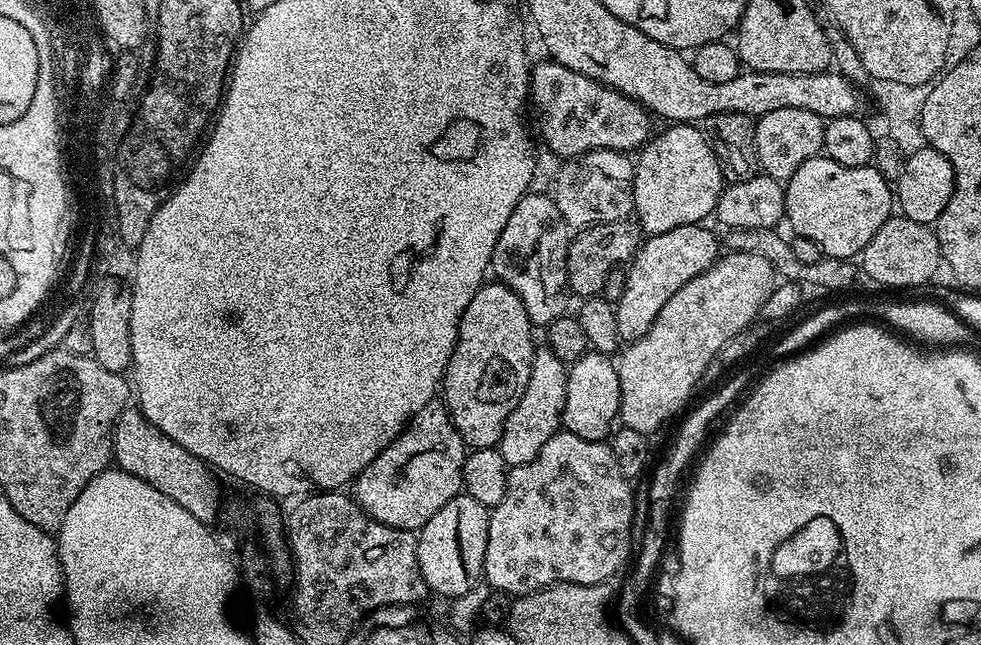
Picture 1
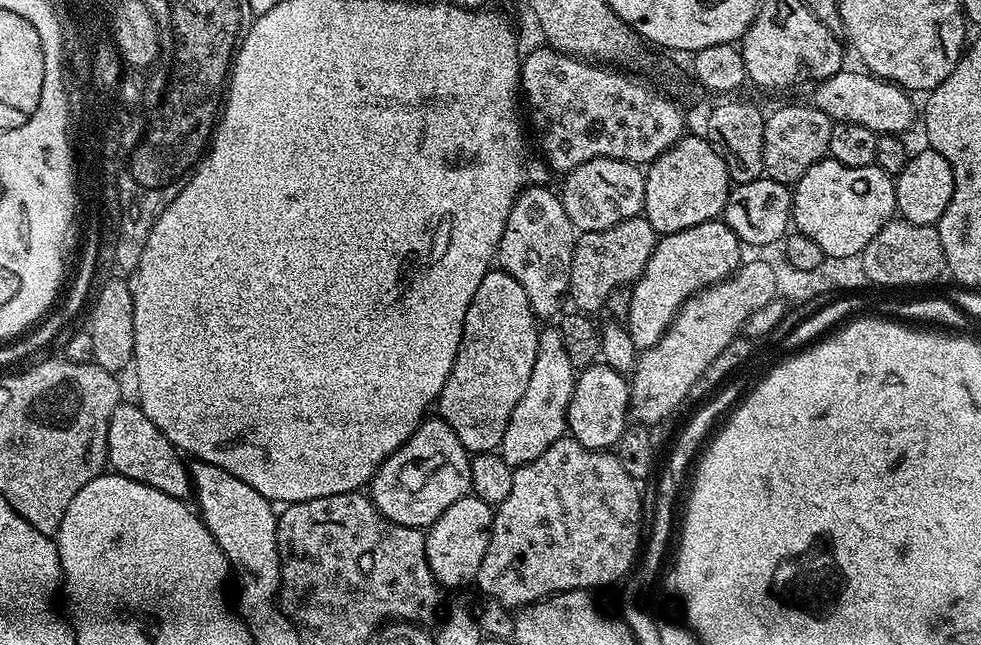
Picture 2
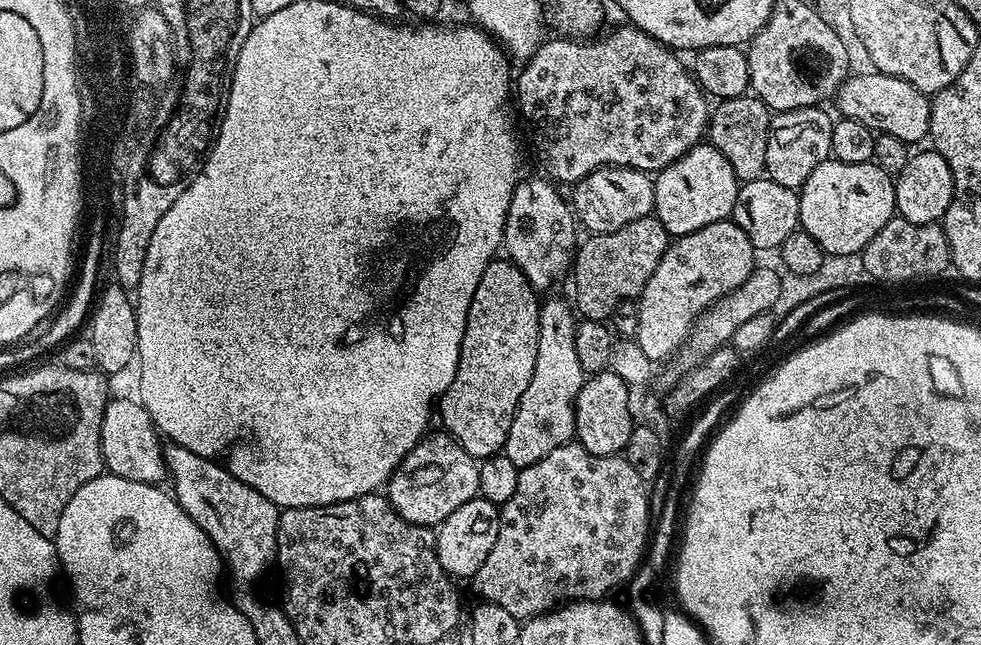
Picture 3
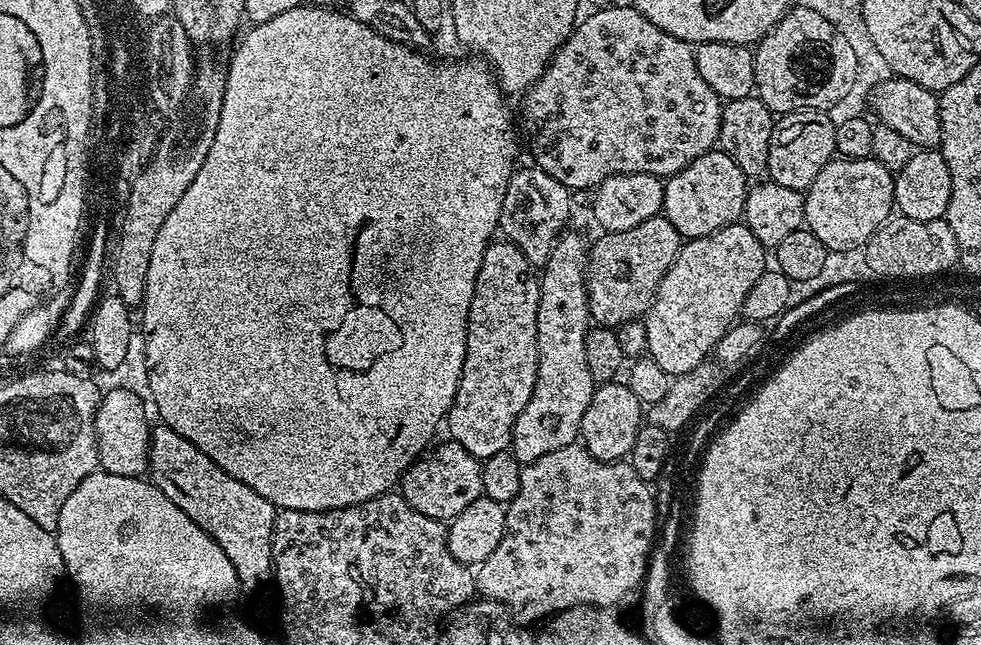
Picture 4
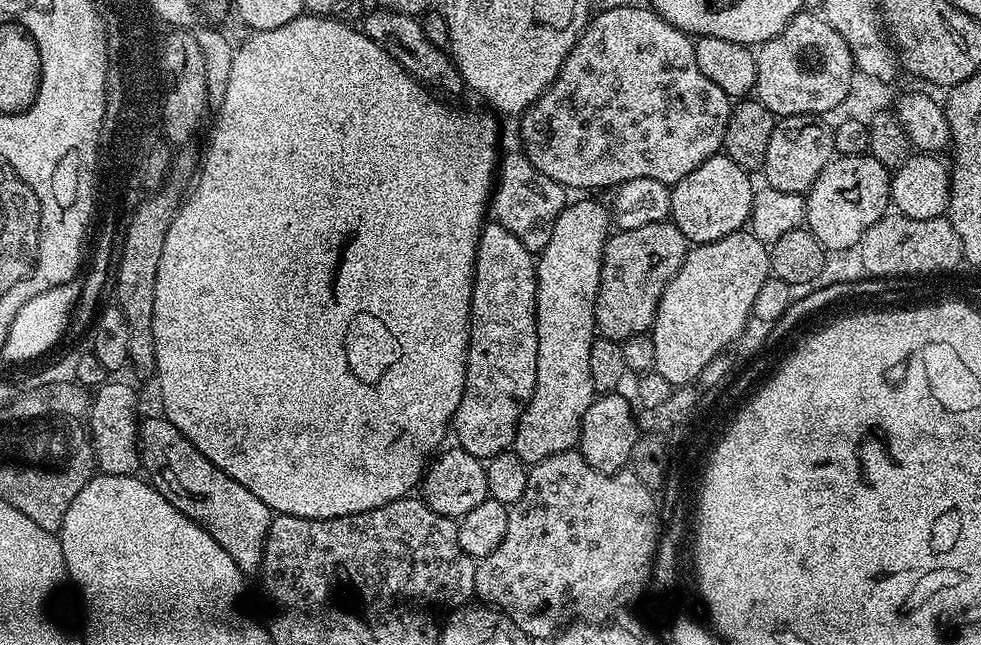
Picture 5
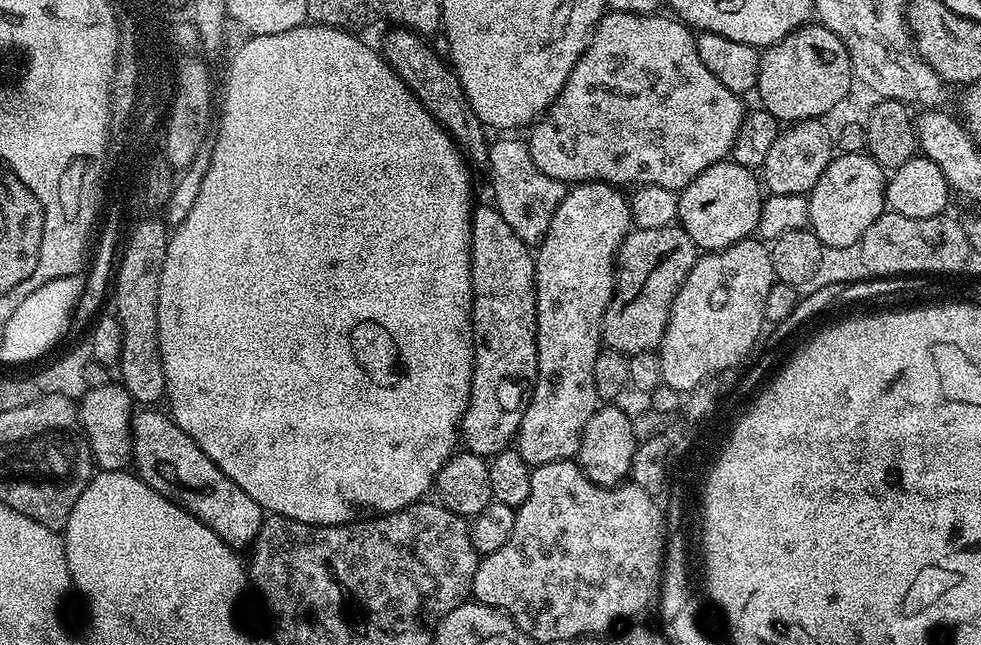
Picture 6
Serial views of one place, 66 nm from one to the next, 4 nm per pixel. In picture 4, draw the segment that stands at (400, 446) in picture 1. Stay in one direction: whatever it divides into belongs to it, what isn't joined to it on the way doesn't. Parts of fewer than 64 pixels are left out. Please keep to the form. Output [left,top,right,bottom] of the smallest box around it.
[398,443,484,522]

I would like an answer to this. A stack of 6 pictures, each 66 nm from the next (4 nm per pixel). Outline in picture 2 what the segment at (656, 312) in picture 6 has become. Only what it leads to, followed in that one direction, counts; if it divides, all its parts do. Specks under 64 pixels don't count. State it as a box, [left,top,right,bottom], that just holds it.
[568,214,658,314]

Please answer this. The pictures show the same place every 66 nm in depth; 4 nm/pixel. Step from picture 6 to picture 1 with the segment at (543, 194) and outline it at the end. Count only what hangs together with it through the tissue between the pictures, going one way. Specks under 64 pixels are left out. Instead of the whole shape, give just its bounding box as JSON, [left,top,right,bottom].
[490,191,570,326]

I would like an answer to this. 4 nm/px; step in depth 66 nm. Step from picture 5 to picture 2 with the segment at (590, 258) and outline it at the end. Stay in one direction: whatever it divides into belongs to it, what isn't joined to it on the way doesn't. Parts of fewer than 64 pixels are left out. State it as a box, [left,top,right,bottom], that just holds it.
[498,327,577,469]

